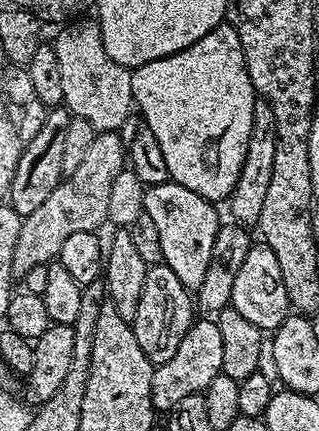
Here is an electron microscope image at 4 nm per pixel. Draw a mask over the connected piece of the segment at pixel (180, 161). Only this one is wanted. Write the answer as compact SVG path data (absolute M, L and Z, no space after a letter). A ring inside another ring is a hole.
M229 24L217 26L208 32L208 36L172 56L133 67L130 79L137 113L146 117L145 129L156 136L156 144L160 144L160 152L164 152L164 164L168 164L171 179L184 184L184 188L192 188L192 192L212 203L221 203L221 198L222 201L229 199L244 164L244 152L248 152L256 101L254 85L240 48L240 36L236 36Z

